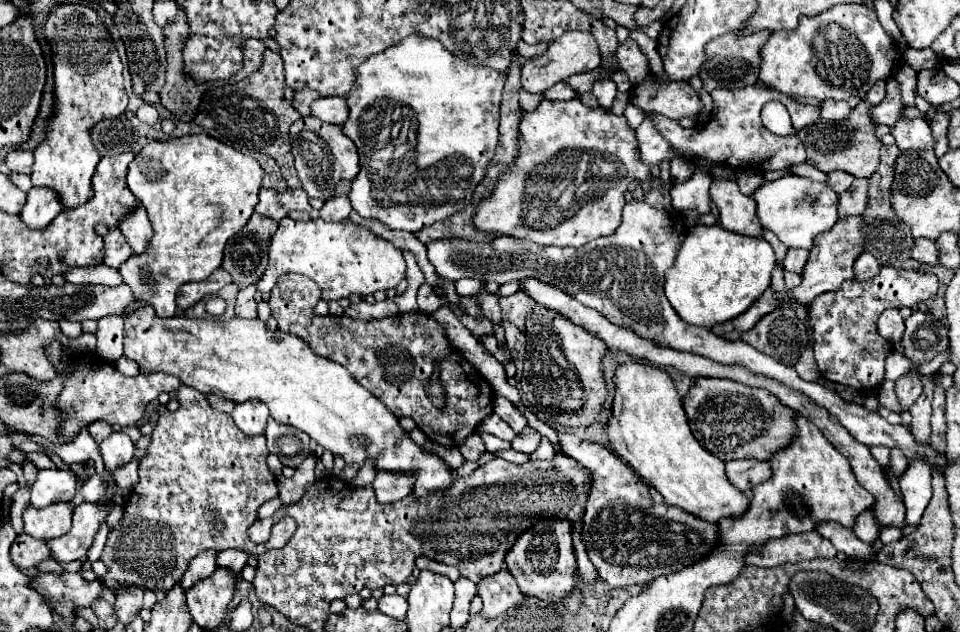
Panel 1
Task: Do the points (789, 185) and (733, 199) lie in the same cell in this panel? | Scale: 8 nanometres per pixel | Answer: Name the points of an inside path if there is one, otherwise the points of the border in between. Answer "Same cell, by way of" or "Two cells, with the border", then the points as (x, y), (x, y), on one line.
Two cells, with the border (752, 196), (756, 202), (757, 218), (759, 218), (759, 220), (761, 221), (763, 228)

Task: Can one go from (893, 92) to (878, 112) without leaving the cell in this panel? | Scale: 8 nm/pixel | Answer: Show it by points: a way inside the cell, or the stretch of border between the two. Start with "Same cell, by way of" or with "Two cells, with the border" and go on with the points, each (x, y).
Same cell, by way of (897, 104)

